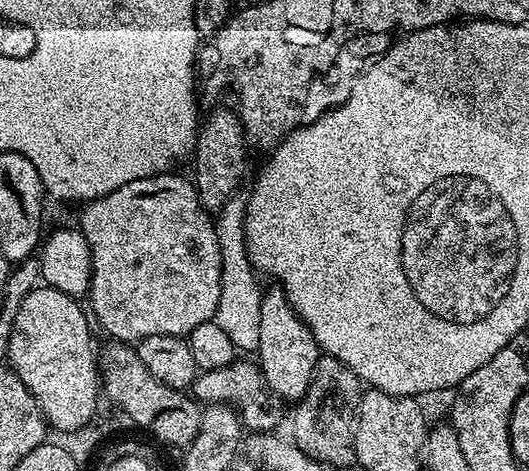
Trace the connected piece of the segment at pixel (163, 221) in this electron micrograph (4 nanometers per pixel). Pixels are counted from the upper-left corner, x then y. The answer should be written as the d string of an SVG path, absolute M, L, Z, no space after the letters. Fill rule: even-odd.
M168 172L165 174L154 174L148 178L138 178L133 180L129 184L121 184L121 188L117 188L113 192L109 192L105 196L100 198L94 198L93 201L86 203L82 207L83 210L79 214L79 222L77 222L77 229L82 232L85 236L85 240L89 244L89 252L91 253L91 288L89 291L89 307L96 312L100 324L103 326L102 333L106 335L108 339L116 342L126 342L128 344L138 344L143 338L149 336L186 336L193 332L193 328L197 328L197 324L205 324L206 322L212 321L217 312L217 300L221 296L221 248L219 247L219 237L215 231L215 222L213 221L212 215L203 207L201 200L199 199L199 191L195 189L194 181L190 177L182 178L181 175L175 174L179 172Z

